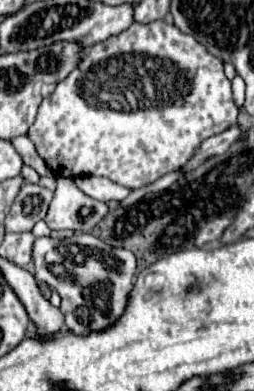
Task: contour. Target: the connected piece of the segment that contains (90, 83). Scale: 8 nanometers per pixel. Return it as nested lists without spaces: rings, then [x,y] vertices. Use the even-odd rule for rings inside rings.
[[[156,20],[150,24],[136,22],[122,34],[88,46],[78,68],[42,100],[28,136],[56,176],[106,176],[124,188],[138,190],[168,172],[180,170],[206,138],[226,130],[236,118],[238,106],[232,98],[230,80],[224,76],[222,60],[214,58],[192,36],[182,34],[170,20]]]

